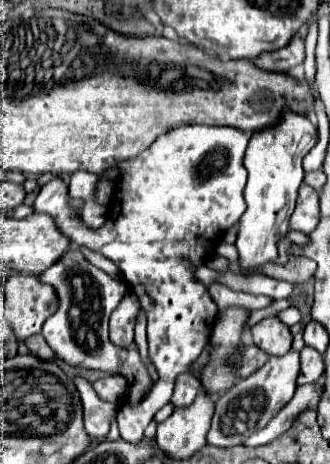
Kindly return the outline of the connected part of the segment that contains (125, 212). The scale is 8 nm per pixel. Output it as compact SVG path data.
M183 125L163 133L147 151L117 163L117 205L109 207L107 221L97 231L75 223L61 177L43 185L33 203L35 213L49 213L75 247L85 245L111 259L147 313L149 359L159 379L143 403L121 407L117 413L119 433L131 445L143 443L145 427L171 399L175 377L189 373L209 343L219 309L207 287L195 279L195 271L245 211L243 155L247 143L249 135L235 127Z

